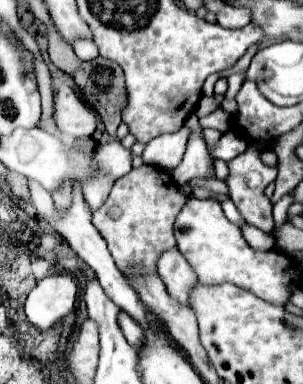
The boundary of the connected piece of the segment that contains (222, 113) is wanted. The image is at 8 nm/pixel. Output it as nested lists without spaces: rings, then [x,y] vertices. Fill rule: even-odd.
[[[219,107],[209,116],[199,118],[199,123],[203,129],[213,128],[225,133],[230,129],[231,115],[227,113],[222,107]]]

